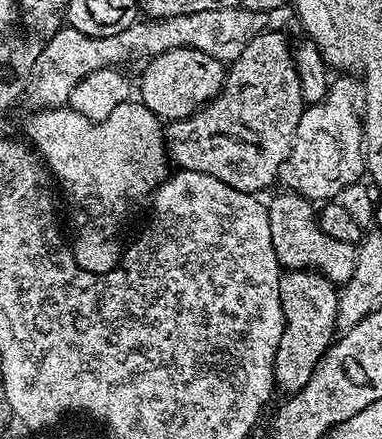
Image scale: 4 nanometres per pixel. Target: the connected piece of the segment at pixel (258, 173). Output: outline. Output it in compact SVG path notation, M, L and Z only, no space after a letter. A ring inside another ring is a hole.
M264 32L248 37L245 52L227 66L227 79L219 95L194 114L172 121L166 127L165 138L171 145L169 154L176 167L217 176L217 180L247 194L255 194L277 182L291 154L297 124L305 109L292 43L287 43L279 34L282 33Z

